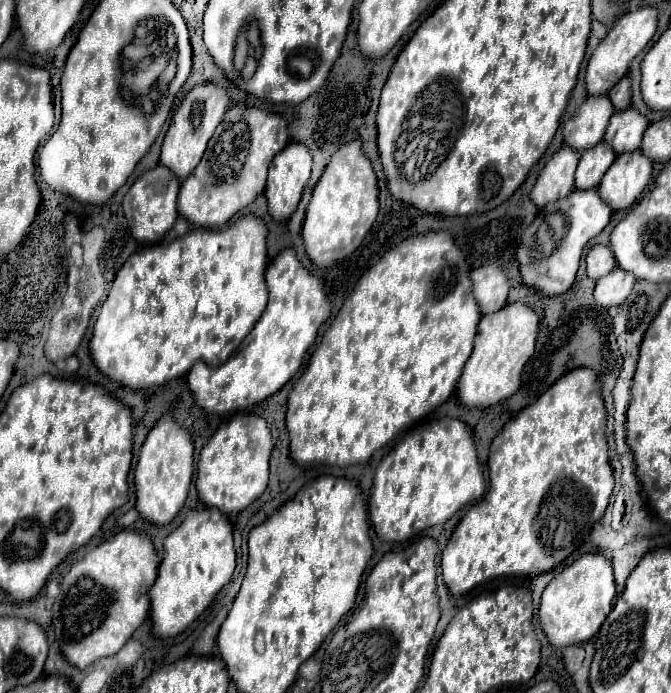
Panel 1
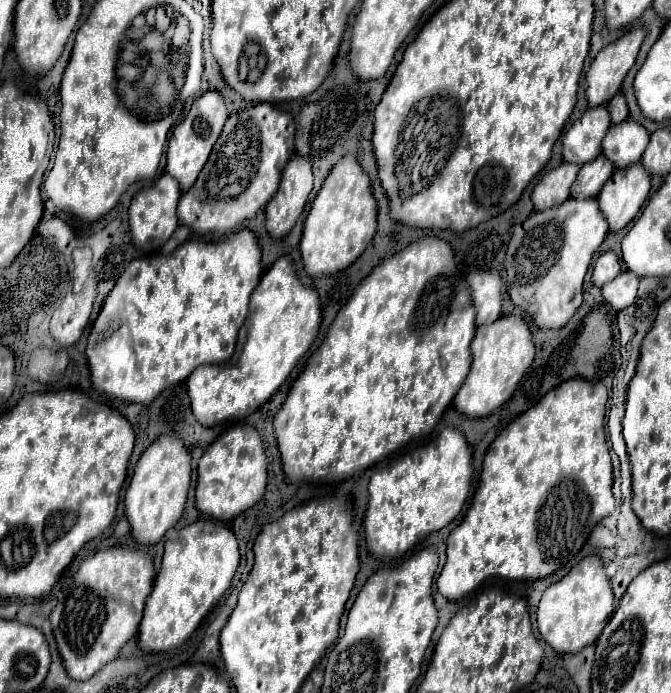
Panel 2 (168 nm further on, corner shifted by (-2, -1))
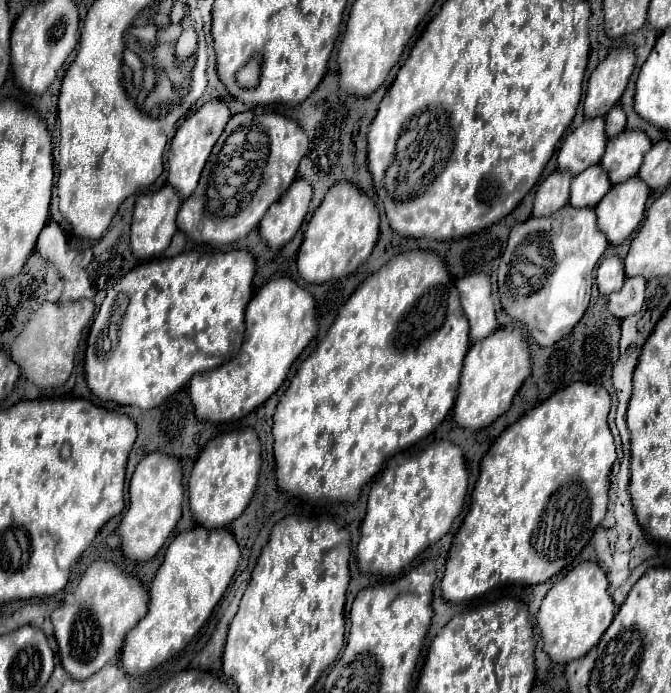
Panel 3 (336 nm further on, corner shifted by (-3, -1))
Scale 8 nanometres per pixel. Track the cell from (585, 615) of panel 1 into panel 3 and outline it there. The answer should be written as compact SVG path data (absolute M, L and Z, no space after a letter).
M585 561L573 567L547 591L537 615L537 625L545 643L543 651L555 663L569 663L573 659L579 659L599 643L615 615L615 605L607 587L609 583L605 571L597 563Z

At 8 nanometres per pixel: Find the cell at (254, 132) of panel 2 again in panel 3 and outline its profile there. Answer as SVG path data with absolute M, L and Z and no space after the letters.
M237 113L229 119L207 167L199 179L199 187L191 199L185 199L177 225L197 243L229 245L243 239L259 225L265 211L277 201L297 177L297 167L307 151L307 137L297 121L279 113Z

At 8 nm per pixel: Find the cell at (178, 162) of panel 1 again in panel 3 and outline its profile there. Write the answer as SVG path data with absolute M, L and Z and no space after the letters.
M213 99L213 101L205 103L205 105L201 105L177 129L177 133L175 133L173 141L171 141L169 153L167 153L167 161L169 161L169 177L167 177L167 181L169 181L169 185L173 185L179 191L179 195L183 199L187 199L195 191L197 181L201 177L201 171L203 171L203 167L207 163L207 157L209 157L213 145L217 143L217 139L221 137L221 133L223 133L229 119L231 119L231 111L229 111L227 103L223 103L219 99Z

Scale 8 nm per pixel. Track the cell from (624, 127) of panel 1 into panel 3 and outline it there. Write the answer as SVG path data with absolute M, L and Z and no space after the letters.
M625 129L615 135L615 139L609 139L601 165L609 173L611 183L621 183L637 175L643 157L651 149L651 145L653 143L643 131Z

